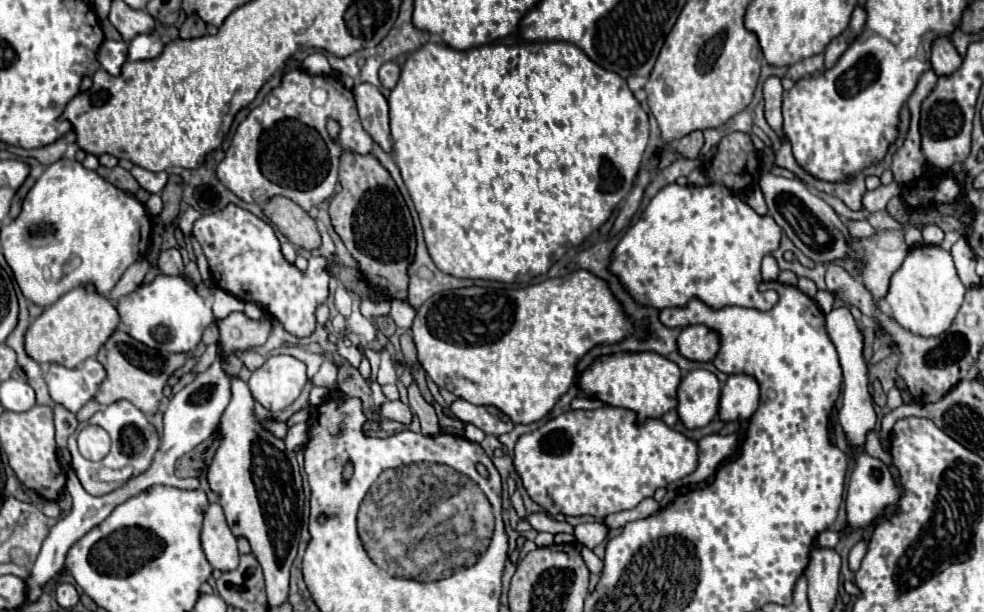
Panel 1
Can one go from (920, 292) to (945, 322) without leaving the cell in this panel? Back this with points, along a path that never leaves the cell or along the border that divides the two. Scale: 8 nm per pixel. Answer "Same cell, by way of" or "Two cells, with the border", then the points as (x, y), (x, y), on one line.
Same cell, by way of (933, 305)

